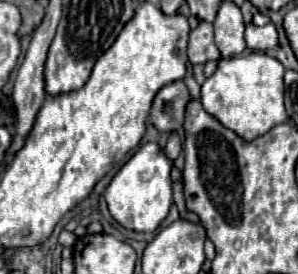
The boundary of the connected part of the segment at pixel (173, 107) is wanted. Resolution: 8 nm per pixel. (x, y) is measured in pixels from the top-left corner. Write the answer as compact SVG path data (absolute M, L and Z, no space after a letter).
M176 80L174 84L164 86L156 94L150 110L150 122L154 124L154 128L158 132L174 132L182 128L184 108L188 100L190 100L190 94L182 80Z

